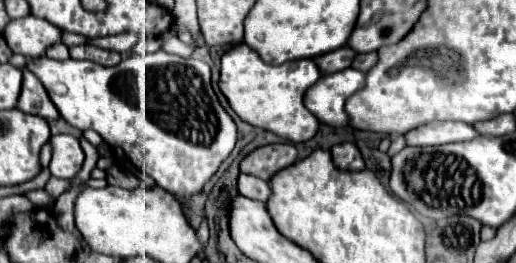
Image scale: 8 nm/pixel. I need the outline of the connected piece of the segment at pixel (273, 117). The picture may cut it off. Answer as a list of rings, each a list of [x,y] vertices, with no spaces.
[[[236,44],[232,46],[224,56],[222,56],[222,70],[220,70],[220,82],[218,88],[222,90],[222,94],[226,96],[230,108],[248,124],[258,126],[262,130],[274,132],[280,138],[286,138],[290,142],[306,142],[310,140],[316,130],[318,130],[318,118],[306,110],[302,96],[304,92],[320,78],[320,70],[316,68],[316,64],[312,60],[294,60],[288,64],[280,64],[280,66],[272,66],[272,64],[264,64],[262,58],[246,44]]]

